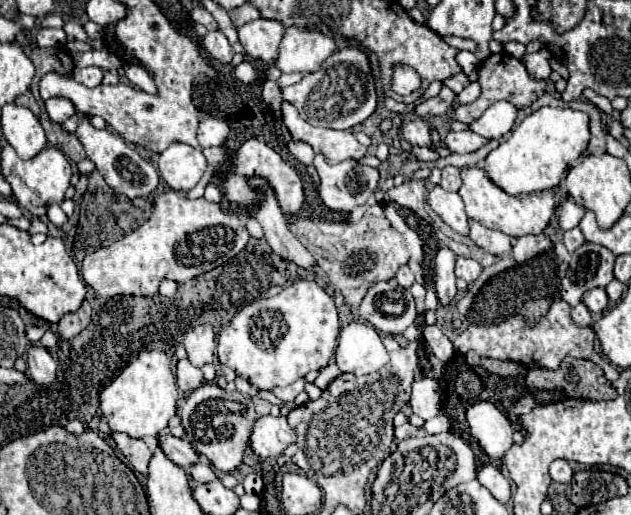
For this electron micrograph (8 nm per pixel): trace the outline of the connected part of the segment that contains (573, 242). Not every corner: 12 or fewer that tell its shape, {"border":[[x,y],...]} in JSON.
{"border":[[580,228],[564,232],[568,252],[580,248],[586,238]]}

